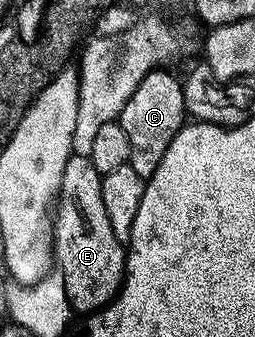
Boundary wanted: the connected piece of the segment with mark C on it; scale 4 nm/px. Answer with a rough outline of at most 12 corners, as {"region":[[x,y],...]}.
{"region":[[148,72],[117,121],[148,179],[187,121],[183,83]]}

